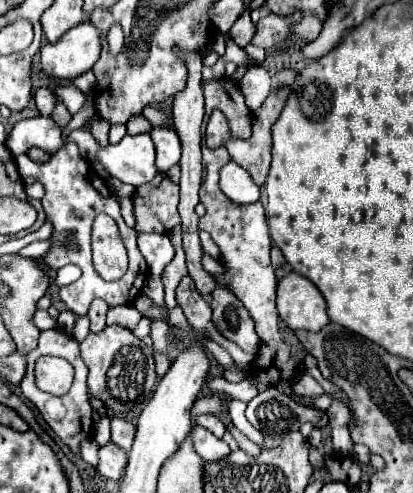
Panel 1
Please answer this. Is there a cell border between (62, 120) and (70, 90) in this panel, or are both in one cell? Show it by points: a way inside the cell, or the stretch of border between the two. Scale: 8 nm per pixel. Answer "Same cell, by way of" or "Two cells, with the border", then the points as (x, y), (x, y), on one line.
Two cells, with the border (56, 96), (60, 97), (60, 99), (64, 101), (66, 107), (68, 108), (68, 111), (70, 111), (70, 113), (73, 116)

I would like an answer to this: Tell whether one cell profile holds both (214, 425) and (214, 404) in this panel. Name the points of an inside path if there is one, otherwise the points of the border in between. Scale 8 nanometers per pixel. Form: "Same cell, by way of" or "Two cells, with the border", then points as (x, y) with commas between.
Two cells, with the border (194, 424), (195, 420), (200, 415), (210, 414), (218, 416)

